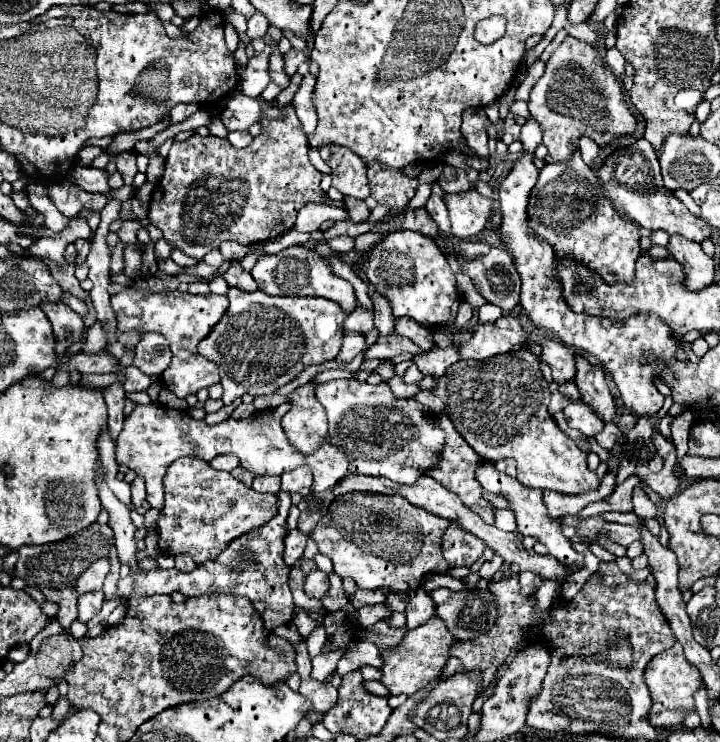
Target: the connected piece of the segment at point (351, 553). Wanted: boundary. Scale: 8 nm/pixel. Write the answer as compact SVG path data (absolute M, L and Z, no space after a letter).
M348 492L330 504L312 538L318 550L334 562L334 572L342 578L352 578L358 588L384 588L388 592L410 594L422 586L426 574L448 570L440 550L446 528L448 522L444 518L410 506L410 502L400 496Z

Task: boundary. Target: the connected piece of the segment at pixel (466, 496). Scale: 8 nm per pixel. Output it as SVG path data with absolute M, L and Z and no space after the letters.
M430 414L430 416L434 416L436 424L440 424L440 428L446 430L446 444L444 444L444 450L442 450L440 466L434 468L434 470L430 470L428 474L434 480L438 480L440 484L444 484L444 488L448 488L450 492L454 492L462 500L462 504L466 504L472 512L476 512L478 516L482 516L482 520L486 520L486 524L494 524L494 508L482 498L482 486L478 484L478 480L474 476L474 472L478 468L478 462L480 462L480 456L466 444L466 440L462 436L458 436L458 432L454 430L452 422L444 414L442 416Z

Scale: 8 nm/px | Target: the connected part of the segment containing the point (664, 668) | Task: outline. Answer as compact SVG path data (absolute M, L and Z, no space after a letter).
M674 644L672 648L656 654L650 664L646 666L644 672L644 680L646 686L650 690L650 698L652 698L652 708L650 708L650 724L652 726L682 726L684 724L684 716L678 712L680 708L694 708L694 698L692 694L700 688L702 676L700 672L684 658L682 654L682 644Z

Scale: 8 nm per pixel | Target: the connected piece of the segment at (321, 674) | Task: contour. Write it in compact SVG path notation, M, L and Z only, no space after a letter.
M332 650L332 652L328 652L328 654L318 654L316 658L312 658L310 678L322 682L328 674L334 672L336 662L342 658L342 654L344 654L344 650Z

